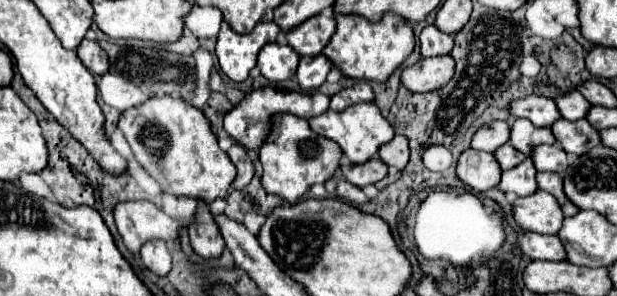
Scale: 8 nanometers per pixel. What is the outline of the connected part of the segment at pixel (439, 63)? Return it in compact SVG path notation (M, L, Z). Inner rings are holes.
M450 55L420 59L416 65L406 67L400 75L400 83L412 93L426 93L440 89L454 75L454 59Z

